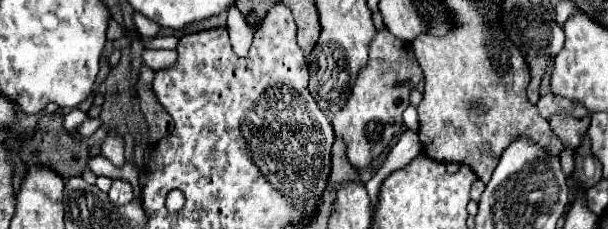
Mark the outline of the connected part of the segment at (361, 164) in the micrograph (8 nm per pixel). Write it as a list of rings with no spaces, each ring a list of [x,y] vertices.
[[[390,31],[378,33],[370,43],[370,61],[360,71],[346,107],[332,119],[334,133],[346,143],[346,155],[354,169],[370,167],[372,149],[388,147],[390,139],[402,131],[402,113],[410,107],[410,93],[420,79],[422,69],[416,63],[412,47],[394,39]]]

